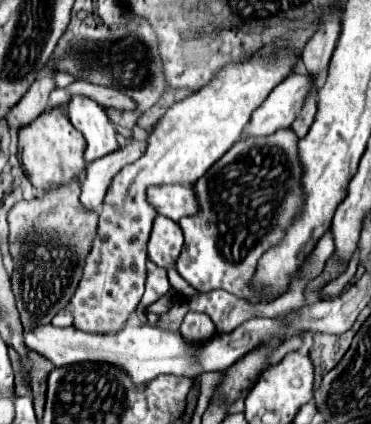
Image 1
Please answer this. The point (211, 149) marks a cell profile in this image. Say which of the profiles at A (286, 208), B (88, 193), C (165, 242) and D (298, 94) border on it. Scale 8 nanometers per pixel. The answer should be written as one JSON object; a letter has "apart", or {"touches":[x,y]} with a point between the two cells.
{"A":{"touches":[217,160]},"B":{"touches":[120,171]},"C":{"touches":[149,238]},"D":{"touches":[261,103]}}

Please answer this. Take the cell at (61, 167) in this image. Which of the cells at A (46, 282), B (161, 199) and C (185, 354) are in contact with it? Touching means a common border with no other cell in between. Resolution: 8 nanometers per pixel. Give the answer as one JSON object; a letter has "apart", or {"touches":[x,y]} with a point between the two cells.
{"A":{"touches":[60,185]},"B":"apart","C":"apart"}

